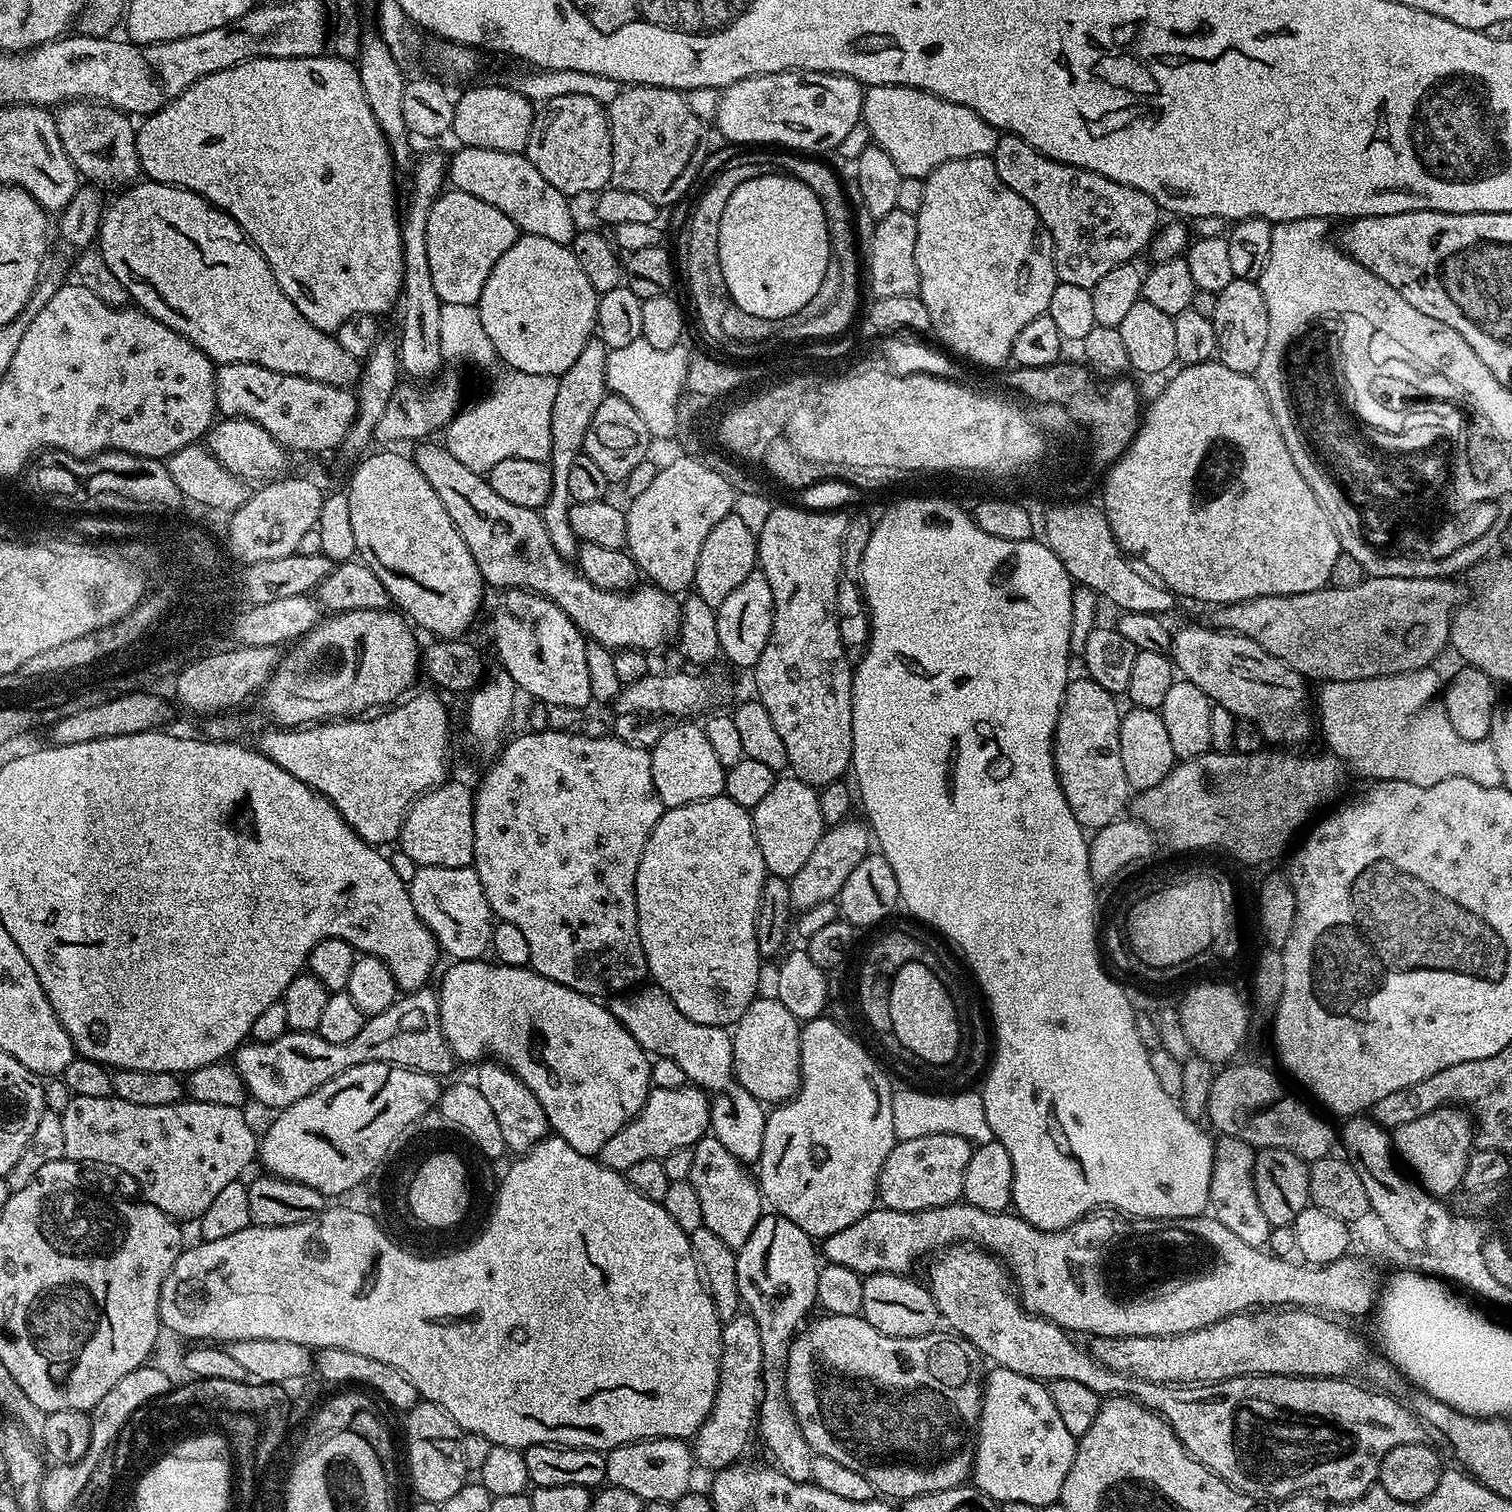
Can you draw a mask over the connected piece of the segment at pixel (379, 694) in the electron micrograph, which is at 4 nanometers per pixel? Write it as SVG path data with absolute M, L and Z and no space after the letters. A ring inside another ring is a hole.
M383 608L350 610L328 614L325 617L325 620L324 617L317 619L316 623L291 645L293 648L285 656L283 653L282 659L262 689L264 708L268 711L273 725L282 728L303 728L309 724L359 717L369 710L399 701L409 691L407 688L415 682L416 672L418 676L421 671L422 652L418 644L416 648L416 640L412 637L413 629L395 611Z

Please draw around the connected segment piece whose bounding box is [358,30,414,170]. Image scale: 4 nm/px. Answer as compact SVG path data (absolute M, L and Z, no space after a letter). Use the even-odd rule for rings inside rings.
M372 30L360 36L358 67L366 102L370 102L370 110L374 110L374 118L386 138L388 149L392 151L393 165L400 170L411 169L414 164L414 159L412 160L414 140L402 119L402 90L406 83L406 75L404 76L403 70L400 69L403 68L401 61L394 59L391 48L379 31Z

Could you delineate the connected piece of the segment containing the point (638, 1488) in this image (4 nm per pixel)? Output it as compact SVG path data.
M657 1436L655 1440L639 1440L613 1448L604 1456L607 1483L614 1488L630 1490L642 1501L666 1500L674 1502L693 1487L694 1452L685 1441Z

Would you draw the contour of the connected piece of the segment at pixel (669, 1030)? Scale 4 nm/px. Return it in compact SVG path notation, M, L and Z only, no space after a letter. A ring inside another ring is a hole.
M655 986L641 987L631 995L617 995L610 1007L614 1018L618 1018L618 1022L630 1030L645 1052L678 1062L685 1081L708 1094L711 1101L711 1135L716 1136L718 1142L722 1142L722 1146L726 1146L726 1150L730 1150L730 1154L738 1158L741 1164L755 1165L762 1150L766 1108L736 1081L732 1071L732 1037L729 1029L690 1022L690 1018L686 1018L686 1014L674 1006L672 999Z

